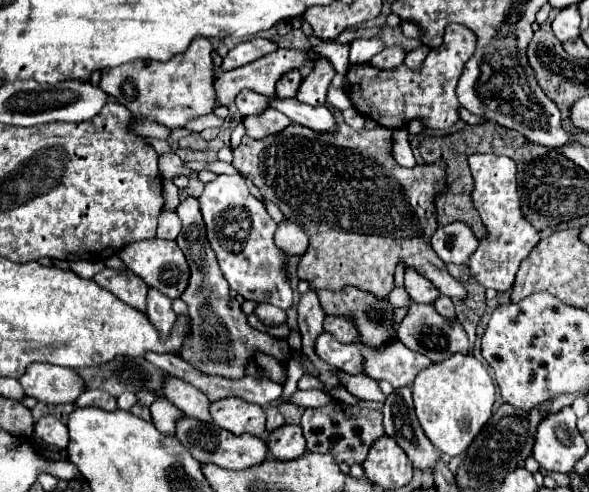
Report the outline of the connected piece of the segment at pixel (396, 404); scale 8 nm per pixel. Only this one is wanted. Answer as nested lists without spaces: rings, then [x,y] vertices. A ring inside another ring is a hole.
[[[408,386],[394,390],[386,398],[382,412],[386,436],[392,436],[398,442],[398,446],[412,460],[414,468],[430,470],[442,454],[432,446],[432,442],[426,438],[424,430],[418,424],[412,406],[412,390]]]

